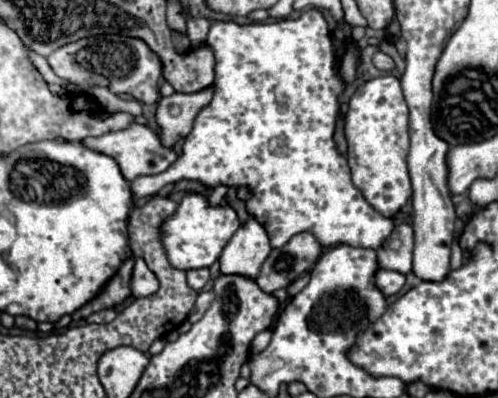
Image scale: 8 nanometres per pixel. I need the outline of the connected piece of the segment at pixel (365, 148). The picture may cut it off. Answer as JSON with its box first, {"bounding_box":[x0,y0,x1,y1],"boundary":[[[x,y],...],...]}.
{"bounding_box":[345,74,411,214],"boundary":[[[393,74],[371,78],[353,92],[345,114],[345,138],[349,146],[347,160],[353,174],[353,184],[379,214],[397,214],[411,198],[411,180],[407,172],[409,108],[405,104],[399,80]]]}

